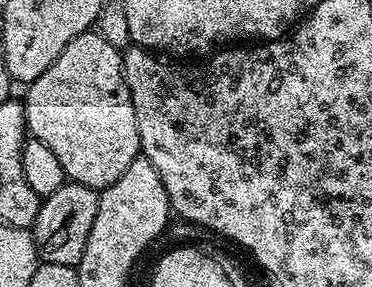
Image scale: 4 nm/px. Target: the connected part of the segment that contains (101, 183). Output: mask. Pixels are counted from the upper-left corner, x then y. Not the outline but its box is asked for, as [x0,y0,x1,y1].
[25,30,141,190]

